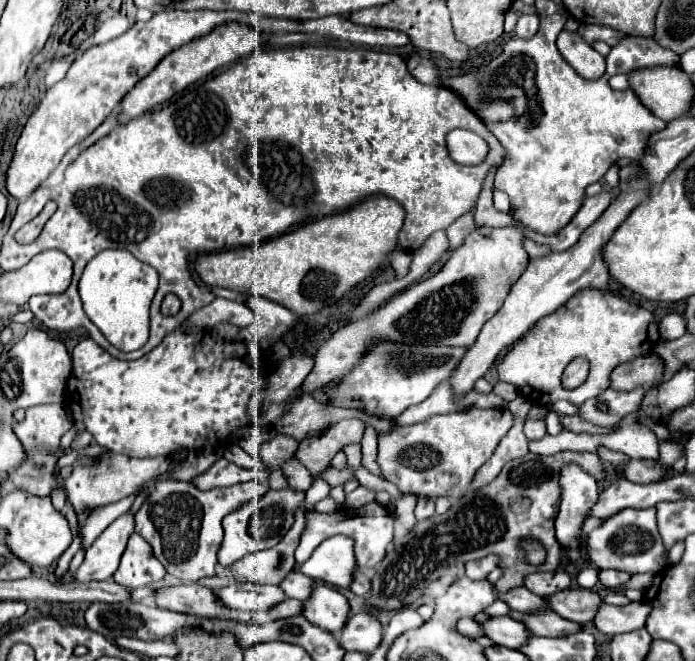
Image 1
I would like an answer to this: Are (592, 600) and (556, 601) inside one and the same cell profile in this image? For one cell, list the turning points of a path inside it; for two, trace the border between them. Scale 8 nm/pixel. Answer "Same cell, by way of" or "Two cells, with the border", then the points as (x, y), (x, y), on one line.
Same cell, by way of (587, 599), (567, 594)

